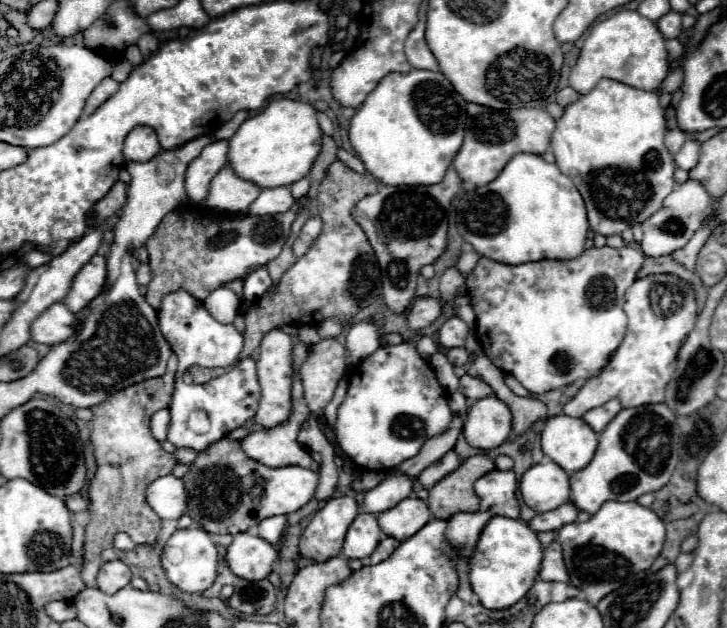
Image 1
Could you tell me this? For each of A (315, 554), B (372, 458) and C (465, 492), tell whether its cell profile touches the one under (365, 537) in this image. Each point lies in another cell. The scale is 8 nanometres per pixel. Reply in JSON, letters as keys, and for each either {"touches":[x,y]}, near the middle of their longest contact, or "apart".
{"A":{"touches":[346,532]},"B":"apart","C":"apart"}

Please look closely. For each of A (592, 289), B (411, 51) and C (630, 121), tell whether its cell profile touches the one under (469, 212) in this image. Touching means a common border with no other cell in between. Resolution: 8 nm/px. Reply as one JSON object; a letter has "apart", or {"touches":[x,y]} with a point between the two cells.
{"A":{"touches":[531,260]},"B":"apart","C":{"touches":[576,188]}}

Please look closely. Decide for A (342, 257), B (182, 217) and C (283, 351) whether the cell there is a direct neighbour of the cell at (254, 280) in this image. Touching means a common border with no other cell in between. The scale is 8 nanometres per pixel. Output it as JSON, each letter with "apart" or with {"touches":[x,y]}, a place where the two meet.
{"A":{"touches":[263,294]},"B":{"touches":[253,270]},"C":"apart"}

